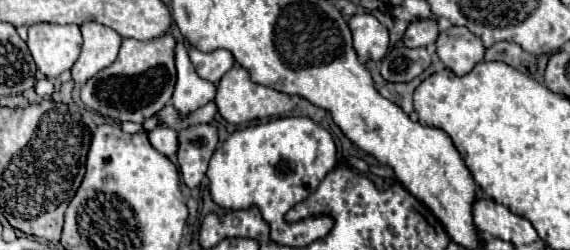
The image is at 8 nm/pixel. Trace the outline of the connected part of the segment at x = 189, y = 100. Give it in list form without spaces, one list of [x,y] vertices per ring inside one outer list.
[[[183,43],[175,47],[175,63],[177,63],[177,85],[175,85],[175,93],[171,99],[175,109],[183,113],[193,113],[201,105],[215,99],[217,87],[211,81],[205,81],[195,73],[195,67],[189,61],[189,55]]]

